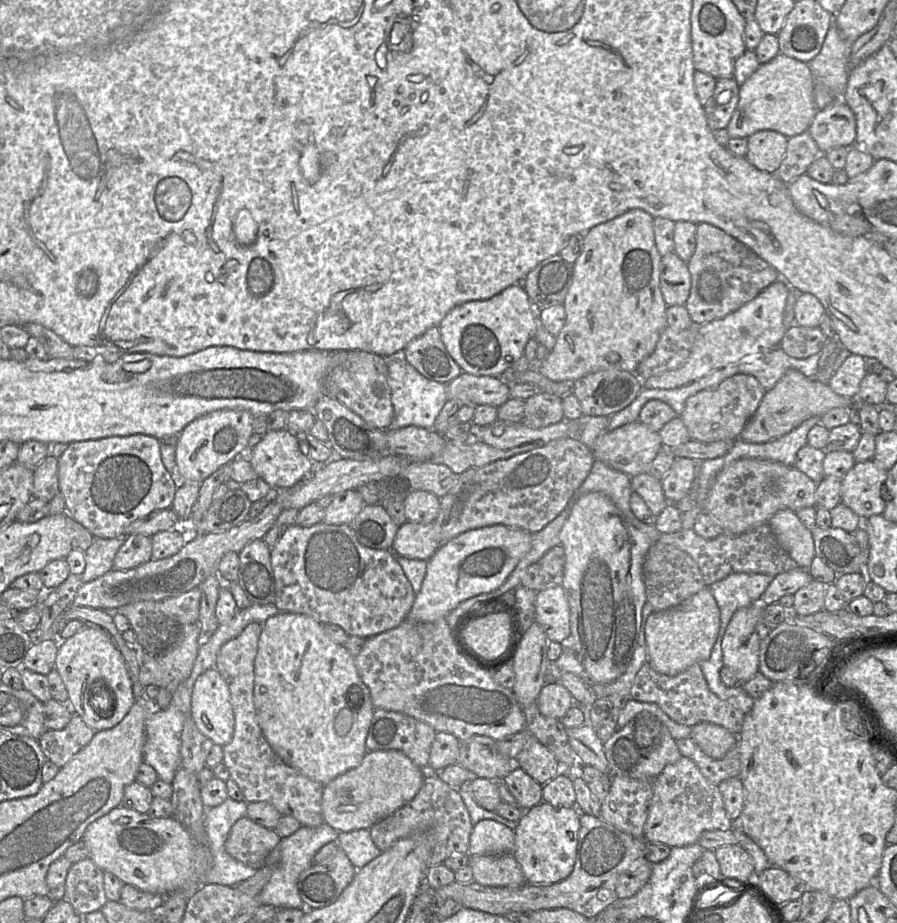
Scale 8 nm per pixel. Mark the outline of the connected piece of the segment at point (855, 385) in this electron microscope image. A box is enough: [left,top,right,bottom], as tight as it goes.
[827,353,867,398]

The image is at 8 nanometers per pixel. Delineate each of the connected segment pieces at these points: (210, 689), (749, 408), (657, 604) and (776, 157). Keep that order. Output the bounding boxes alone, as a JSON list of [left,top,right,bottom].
[[190,668,235,747],[679,374,765,443],[643,541,706,611],[747,130,788,174]]

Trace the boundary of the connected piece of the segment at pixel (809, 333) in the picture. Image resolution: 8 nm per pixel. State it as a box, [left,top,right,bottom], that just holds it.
[778,323,827,359]

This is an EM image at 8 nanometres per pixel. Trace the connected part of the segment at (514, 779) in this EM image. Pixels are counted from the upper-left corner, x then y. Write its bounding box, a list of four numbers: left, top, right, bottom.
[503,766,543,811]

